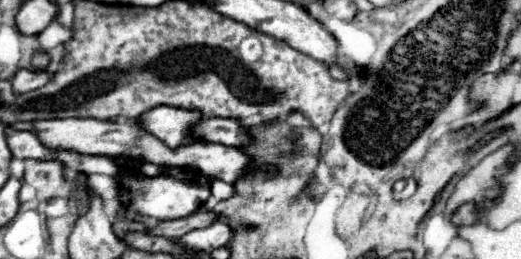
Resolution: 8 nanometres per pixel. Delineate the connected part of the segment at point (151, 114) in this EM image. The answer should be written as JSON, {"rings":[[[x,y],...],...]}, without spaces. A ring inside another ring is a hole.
{"rings":[[[158,105],[144,111],[136,123],[150,135],[162,139],[170,149],[178,149],[190,143],[204,143],[194,135],[194,127],[204,119],[198,109],[180,109],[170,105]]]}

